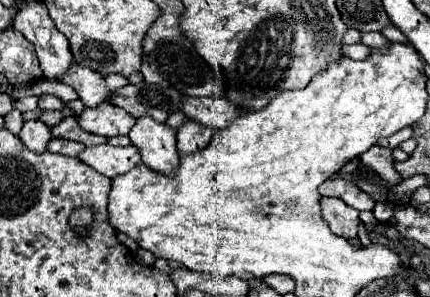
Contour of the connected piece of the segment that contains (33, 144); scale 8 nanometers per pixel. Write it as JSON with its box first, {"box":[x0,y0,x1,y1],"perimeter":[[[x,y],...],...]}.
{"box":[19,121,51,153],"perimeter":[[[25,121],[23,129],[19,131],[19,139],[35,153],[41,153],[45,149],[45,143],[51,139],[51,131],[41,121]]]}

